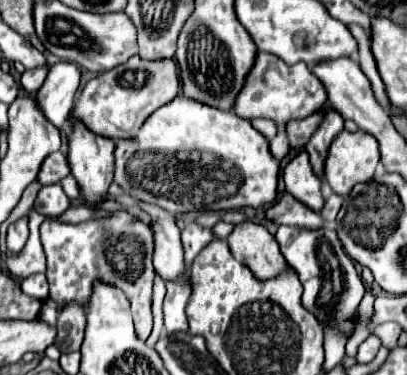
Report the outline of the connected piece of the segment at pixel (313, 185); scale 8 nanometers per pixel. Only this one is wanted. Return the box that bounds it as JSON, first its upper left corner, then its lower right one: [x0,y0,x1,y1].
[283,149,325,211]

